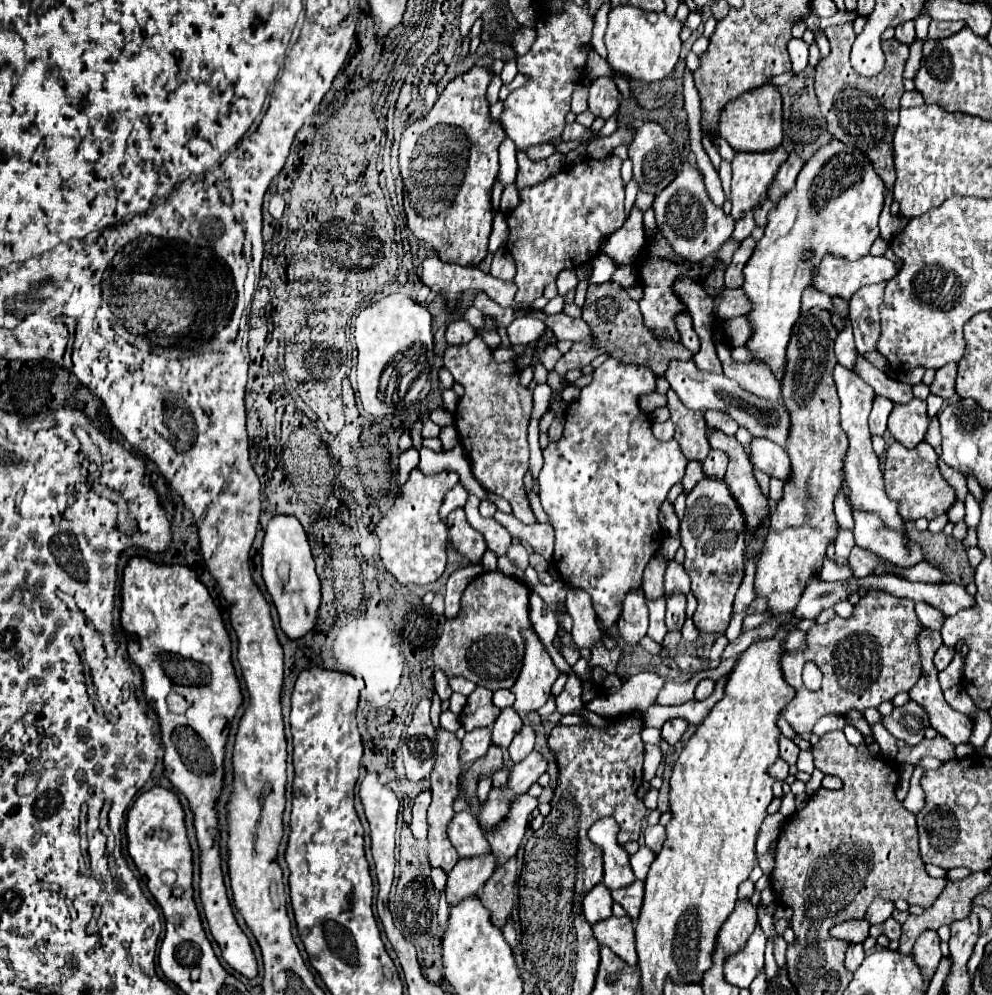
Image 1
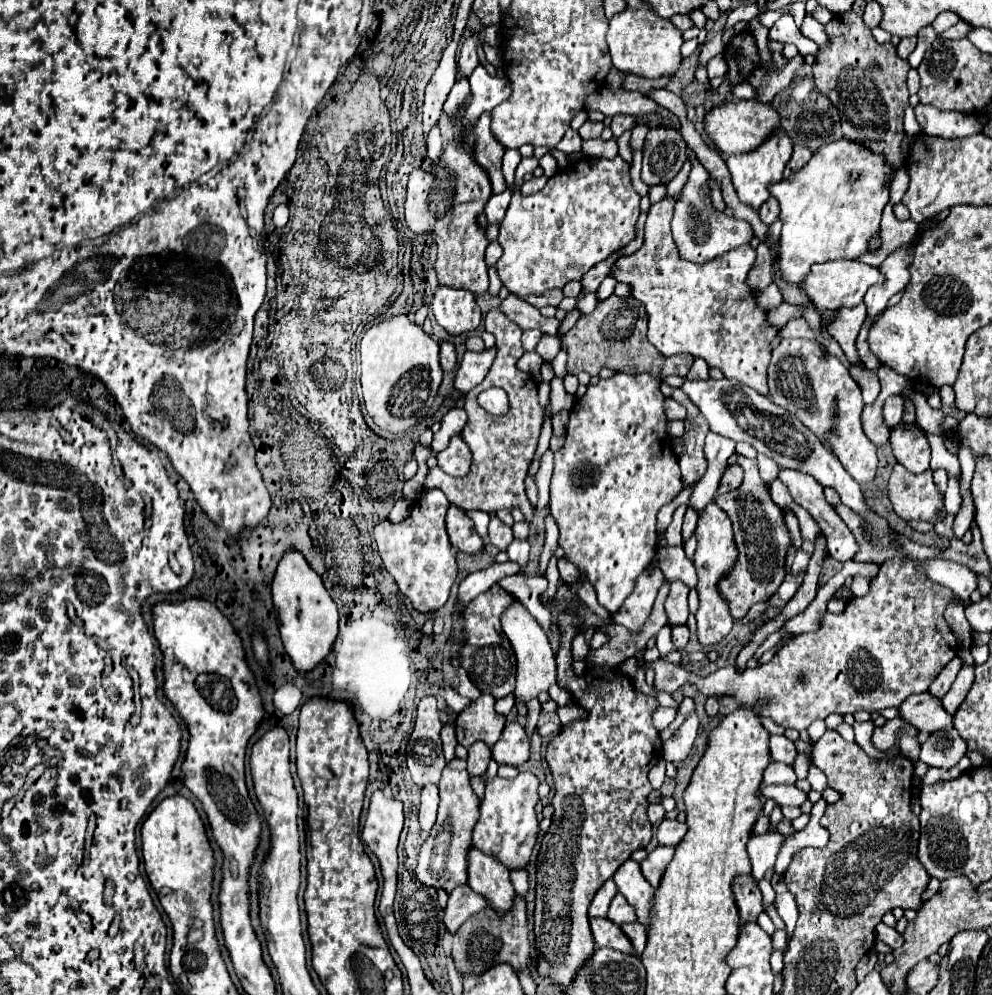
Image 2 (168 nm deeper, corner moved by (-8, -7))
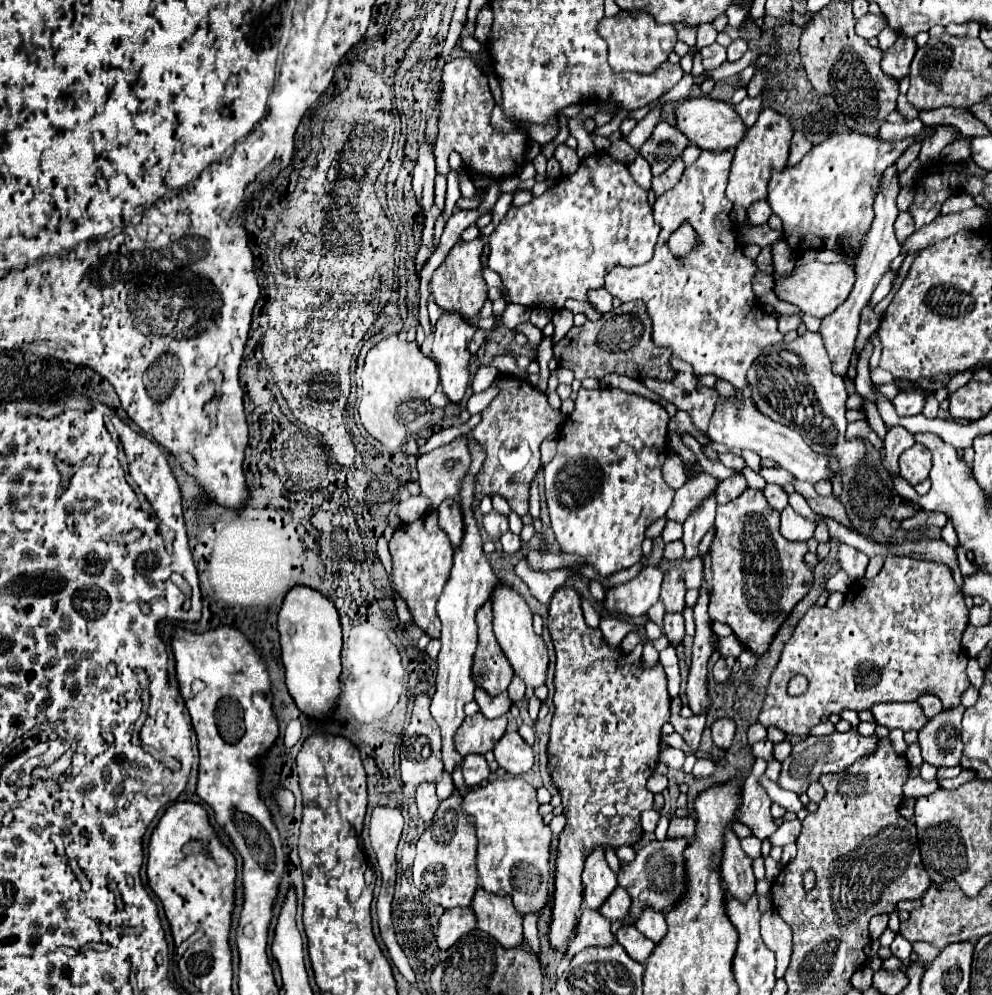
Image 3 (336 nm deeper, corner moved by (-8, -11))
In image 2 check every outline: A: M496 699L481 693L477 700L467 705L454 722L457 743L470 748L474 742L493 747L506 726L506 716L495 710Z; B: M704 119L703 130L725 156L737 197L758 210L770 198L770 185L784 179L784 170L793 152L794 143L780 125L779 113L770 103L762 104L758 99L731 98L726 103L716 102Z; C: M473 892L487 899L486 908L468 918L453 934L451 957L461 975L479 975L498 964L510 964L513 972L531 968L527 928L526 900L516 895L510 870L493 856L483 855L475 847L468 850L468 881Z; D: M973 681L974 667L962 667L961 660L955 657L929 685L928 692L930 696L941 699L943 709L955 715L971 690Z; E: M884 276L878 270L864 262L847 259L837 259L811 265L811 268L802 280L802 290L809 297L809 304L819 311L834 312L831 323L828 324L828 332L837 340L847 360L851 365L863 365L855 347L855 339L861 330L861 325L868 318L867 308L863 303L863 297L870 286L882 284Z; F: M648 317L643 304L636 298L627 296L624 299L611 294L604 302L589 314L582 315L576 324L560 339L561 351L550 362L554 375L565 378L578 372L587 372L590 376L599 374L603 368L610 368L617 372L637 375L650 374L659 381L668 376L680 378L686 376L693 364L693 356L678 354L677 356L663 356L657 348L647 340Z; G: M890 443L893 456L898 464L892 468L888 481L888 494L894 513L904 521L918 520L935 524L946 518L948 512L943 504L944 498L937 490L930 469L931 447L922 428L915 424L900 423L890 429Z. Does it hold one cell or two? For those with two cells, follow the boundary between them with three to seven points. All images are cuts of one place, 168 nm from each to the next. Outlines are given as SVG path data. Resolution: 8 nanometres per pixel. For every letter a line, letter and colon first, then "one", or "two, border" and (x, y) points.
A: one
B: two, border (780, 126), (753, 150), (725, 156)
C: two, border (516, 895), (512, 907), (502, 916), (497, 916), (488, 904)
D: two, border (961, 666), (949, 689), (941, 699)
E: two, border (862, 302), (849, 308), (839, 307), (834, 312)
F: two, border (561, 350), (566, 353), (565, 366), (568, 374)
G: two, border (898, 463), (902, 464), (912, 473), (919, 473), (930, 469)

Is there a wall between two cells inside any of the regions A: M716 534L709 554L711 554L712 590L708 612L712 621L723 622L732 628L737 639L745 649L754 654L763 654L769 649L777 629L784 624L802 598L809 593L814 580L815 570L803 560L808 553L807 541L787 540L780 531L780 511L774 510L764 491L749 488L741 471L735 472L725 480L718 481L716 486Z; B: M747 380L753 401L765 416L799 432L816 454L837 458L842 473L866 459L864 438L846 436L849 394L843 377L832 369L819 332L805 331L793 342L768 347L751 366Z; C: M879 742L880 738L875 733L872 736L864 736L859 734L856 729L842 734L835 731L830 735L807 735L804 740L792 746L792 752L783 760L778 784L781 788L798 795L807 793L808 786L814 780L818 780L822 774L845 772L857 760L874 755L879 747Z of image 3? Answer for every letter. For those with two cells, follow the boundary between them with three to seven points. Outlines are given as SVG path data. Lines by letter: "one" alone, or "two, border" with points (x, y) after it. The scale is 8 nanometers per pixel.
A: two, border (748, 487), (735, 499), (718, 504)
B: one
C: one

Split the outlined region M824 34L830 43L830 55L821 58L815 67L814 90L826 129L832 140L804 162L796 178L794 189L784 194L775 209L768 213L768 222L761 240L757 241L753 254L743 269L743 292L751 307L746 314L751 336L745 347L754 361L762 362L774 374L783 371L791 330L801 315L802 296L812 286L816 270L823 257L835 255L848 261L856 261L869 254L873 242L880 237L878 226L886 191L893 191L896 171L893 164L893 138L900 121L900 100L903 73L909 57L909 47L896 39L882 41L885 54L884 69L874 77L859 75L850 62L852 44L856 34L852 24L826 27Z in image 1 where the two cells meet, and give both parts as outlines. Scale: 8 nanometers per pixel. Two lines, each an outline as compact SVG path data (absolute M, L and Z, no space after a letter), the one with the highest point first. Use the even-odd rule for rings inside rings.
M852 24L826 27L824 34L830 43L830 55L821 58L815 67L814 90L826 129L832 138L866 153L875 173L884 181L886 191L893 191L896 171L893 164L893 138L900 121L900 100L903 88L903 73L909 57L909 47L896 39L882 41L885 54L884 69L874 77L859 75L850 62L852 44L856 34Z
M832 138L809 161L804 162L796 178L794 189L784 194L775 209L768 213L768 222L761 240L757 241L753 254L743 269L743 292L751 307L746 314L751 336L745 347L754 361L762 362L774 374L783 371L791 330L801 315L802 296L812 286L816 270L823 257L835 255L848 261L856 261L869 254L873 242L880 237L878 226L885 200L884 181L875 173L866 153Z

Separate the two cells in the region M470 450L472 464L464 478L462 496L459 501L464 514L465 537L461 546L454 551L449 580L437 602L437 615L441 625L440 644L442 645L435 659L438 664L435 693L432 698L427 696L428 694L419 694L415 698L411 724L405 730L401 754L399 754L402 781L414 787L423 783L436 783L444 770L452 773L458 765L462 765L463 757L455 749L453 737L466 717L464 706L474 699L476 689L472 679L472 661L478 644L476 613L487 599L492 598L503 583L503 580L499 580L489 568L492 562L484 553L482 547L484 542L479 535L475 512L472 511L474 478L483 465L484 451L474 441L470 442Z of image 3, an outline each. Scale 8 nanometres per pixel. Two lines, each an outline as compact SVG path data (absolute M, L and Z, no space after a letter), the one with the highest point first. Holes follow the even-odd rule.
M474 441L470 442L472 453L472 464L462 484L462 496L459 501L464 514L465 537L461 546L454 551L453 565L447 584L437 602L437 615L440 620L440 652L437 655L438 664L435 693L432 696L430 712L437 725L439 725L440 736L442 737L442 760L444 770L452 773L458 766L462 765L463 757L457 752L454 746L453 737L456 730L463 723L466 715L464 706L474 699L476 689L472 679L472 661L478 644L478 628L475 623L476 613L479 607L487 599L491 599L503 580L497 578L489 564L492 562L486 557L483 550L483 541L478 524L475 521L475 512L472 511L472 497L474 495L474 478L484 462L484 451Z
M419 694L413 702L411 724L405 730L405 736L401 743L401 778L405 784L419 786L423 783L436 783L444 772L442 760L442 737L439 725L437 725L430 712L432 698L428 694Z

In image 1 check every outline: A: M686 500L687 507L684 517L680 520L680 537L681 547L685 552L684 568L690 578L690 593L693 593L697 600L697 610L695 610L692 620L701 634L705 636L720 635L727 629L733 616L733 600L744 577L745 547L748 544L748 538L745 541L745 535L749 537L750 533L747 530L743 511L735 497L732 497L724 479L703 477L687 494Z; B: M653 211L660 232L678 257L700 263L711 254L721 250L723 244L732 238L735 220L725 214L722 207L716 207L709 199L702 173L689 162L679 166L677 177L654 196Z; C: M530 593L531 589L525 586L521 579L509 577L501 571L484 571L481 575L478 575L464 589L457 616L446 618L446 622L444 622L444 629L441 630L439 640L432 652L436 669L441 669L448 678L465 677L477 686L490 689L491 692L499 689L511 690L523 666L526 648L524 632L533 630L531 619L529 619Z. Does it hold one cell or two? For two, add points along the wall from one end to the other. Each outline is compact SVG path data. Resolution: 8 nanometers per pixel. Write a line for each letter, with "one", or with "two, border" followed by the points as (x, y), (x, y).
A: one
B: one
C: one

